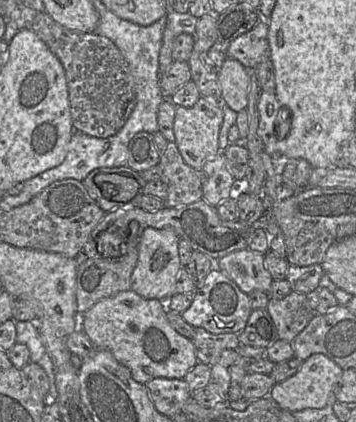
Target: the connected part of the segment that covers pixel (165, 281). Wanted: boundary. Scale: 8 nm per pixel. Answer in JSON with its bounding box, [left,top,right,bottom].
[131,227,181,300]

